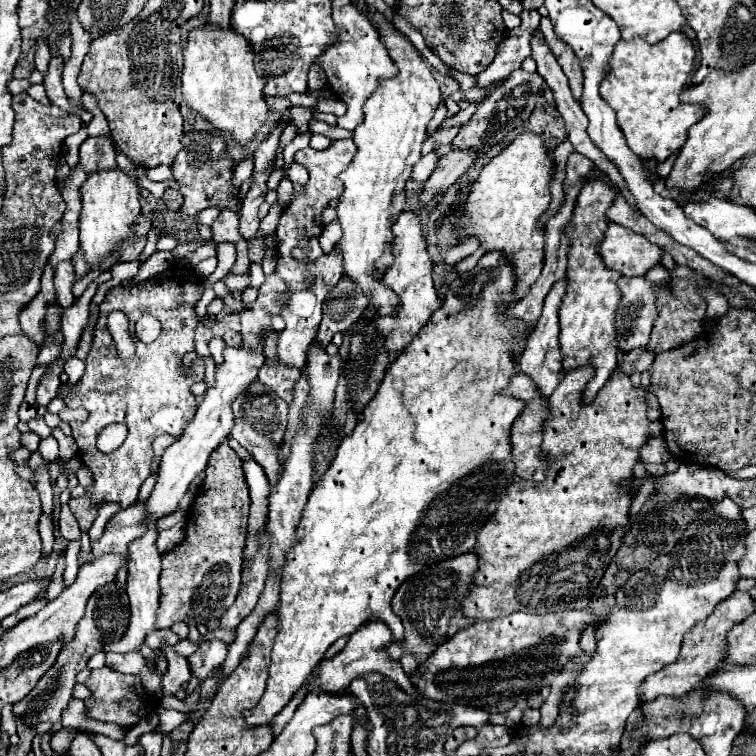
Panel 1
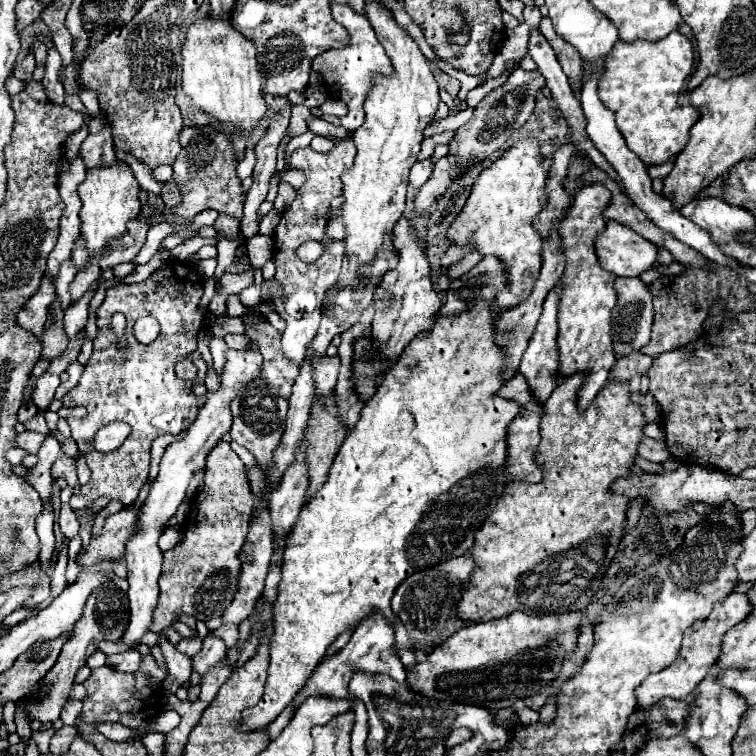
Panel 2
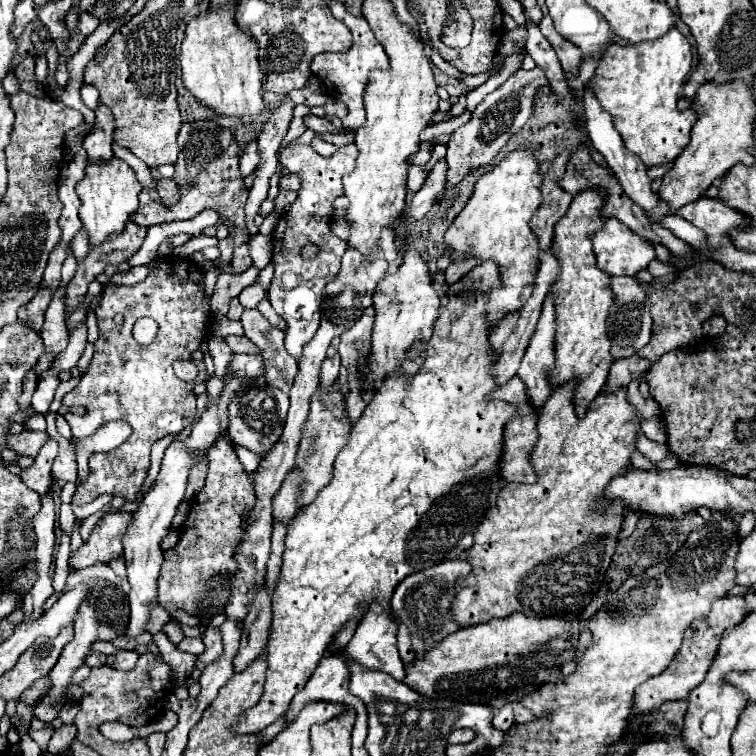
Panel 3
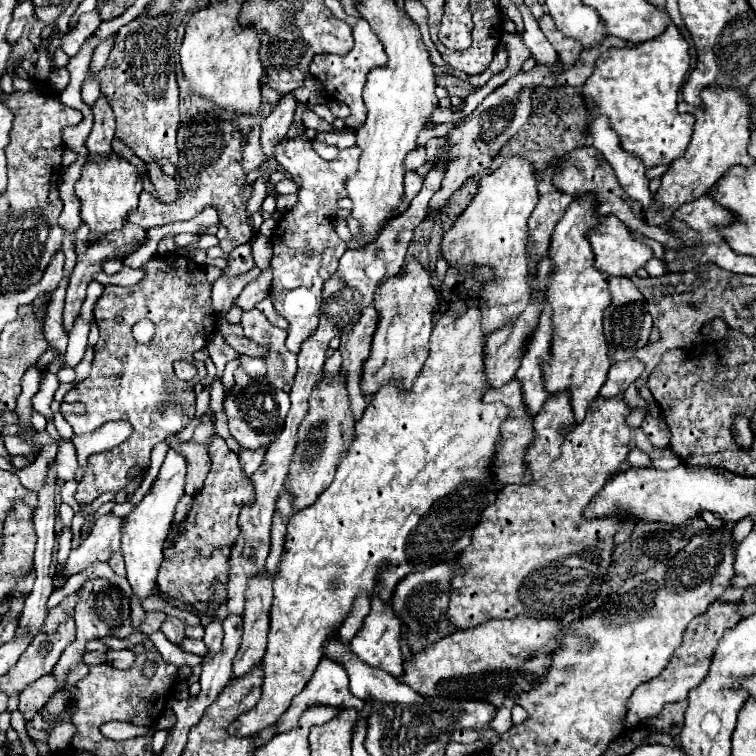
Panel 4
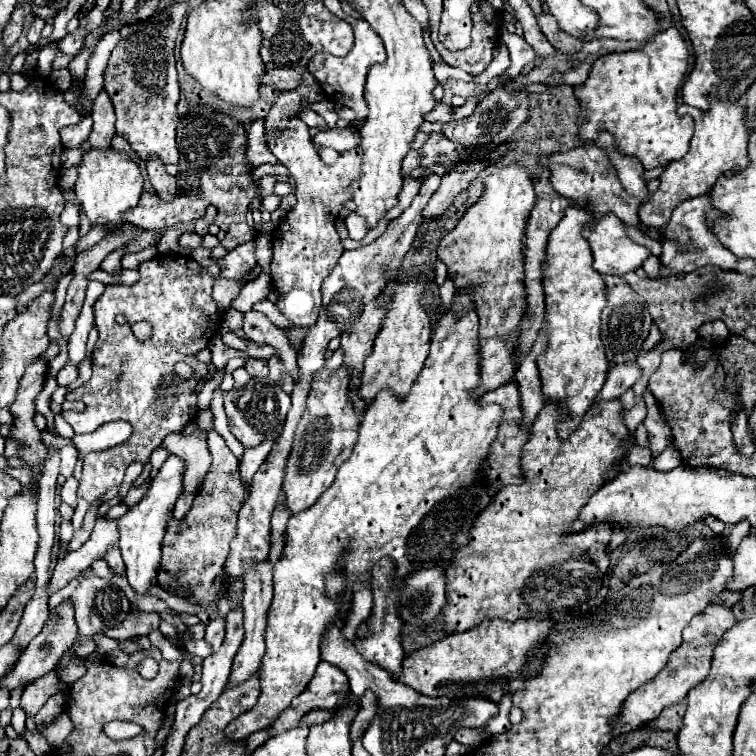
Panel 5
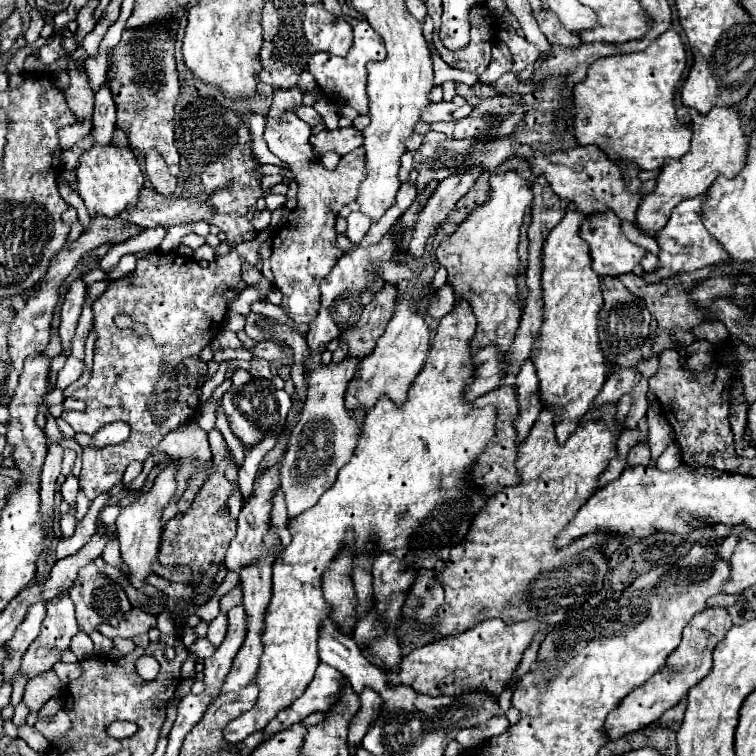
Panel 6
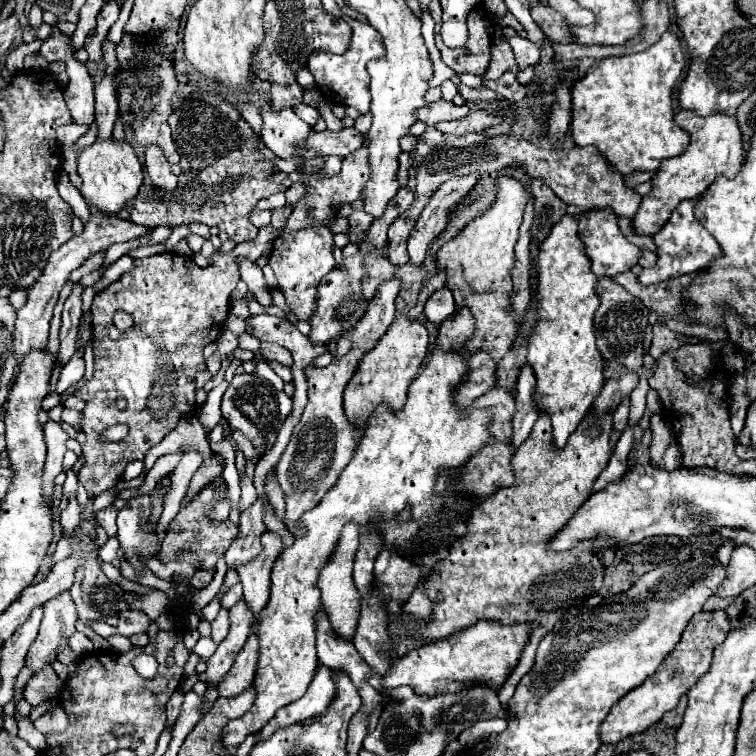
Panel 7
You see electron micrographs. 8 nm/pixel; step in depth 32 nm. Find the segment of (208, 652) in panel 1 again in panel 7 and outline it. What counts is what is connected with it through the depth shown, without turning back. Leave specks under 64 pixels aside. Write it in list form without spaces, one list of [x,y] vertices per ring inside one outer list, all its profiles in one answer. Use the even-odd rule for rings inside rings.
[[[220,608],[218,616],[212,622],[212,640],[218,642],[218,644],[226,638],[226,634],[230,630],[230,616],[228,616],[228,612],[230,612],[228,608]]]

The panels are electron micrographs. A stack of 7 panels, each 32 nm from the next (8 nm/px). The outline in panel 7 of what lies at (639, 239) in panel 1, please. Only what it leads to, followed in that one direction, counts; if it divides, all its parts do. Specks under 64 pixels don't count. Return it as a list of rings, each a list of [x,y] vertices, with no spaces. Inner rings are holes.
[[[604,208],[604,212],[586,212],[586,214],[578,214],[578,236],[584,242],[586,248],[586,256],[592,262],[592,272],[602,278],[602,276],[616,276],[622,272],[628,272],[638,258],[642,256],[642,250],[634,244],[630,244],[624,234],[618,228],[618,220],[616,214],[612,212],[612,208]]]

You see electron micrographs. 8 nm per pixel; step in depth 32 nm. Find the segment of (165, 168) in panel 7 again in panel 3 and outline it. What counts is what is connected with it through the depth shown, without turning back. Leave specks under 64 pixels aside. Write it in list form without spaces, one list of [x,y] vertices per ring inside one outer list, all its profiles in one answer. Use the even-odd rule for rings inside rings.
[[[152,168],[152,178],[156,182],[156,192],[158,192],[162,204],[174,204],[174,202],[180,200],[178,186],[176,186],[176,182],[172,178],[162,178],[156,168]]]

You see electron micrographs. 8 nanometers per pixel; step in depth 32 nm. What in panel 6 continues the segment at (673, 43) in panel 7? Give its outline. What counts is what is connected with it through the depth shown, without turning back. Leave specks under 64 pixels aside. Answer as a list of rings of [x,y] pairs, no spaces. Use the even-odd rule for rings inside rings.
[[[672,28],[666,30],[656,42],[652,42],[646,50],[634,54],[618,54],[596,60],[586,74],[584,82],[574,84],[574,136],[580,146],[596,144],[602,152],[608,152],[610,160],[618,164],[634,162],[642,170],[658,170],[664,160],[680,158],[690,148],[692,130],[676,120],[674,108],[674,90],[682,80],[682,72],[686,68],[686,50],[678,32]]]

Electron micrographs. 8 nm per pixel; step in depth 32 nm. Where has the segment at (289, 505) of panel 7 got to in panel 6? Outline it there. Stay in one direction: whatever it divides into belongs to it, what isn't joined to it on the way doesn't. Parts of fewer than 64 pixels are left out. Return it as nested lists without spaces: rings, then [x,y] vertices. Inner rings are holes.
[[[346,360],[336,366],[322,366],[310,372],[308,400],[292,430],[288,448],[280,464],[280,488],[286,494],[288,518],[296,518],[312,508],[320,496],[334,484],[338,470],[352,458],[360,436],[360,416],[352,416],[344,406],[344,392],[356,374],[356,360]]]

